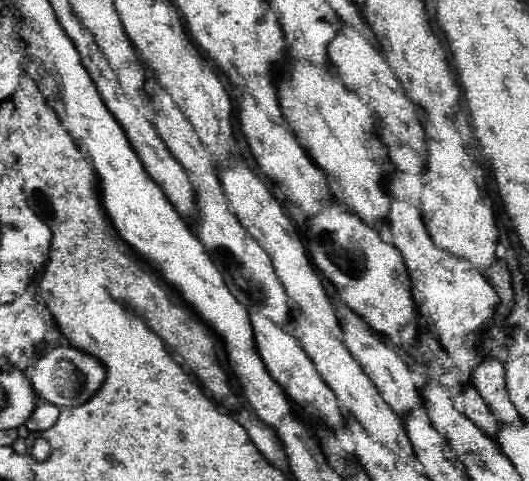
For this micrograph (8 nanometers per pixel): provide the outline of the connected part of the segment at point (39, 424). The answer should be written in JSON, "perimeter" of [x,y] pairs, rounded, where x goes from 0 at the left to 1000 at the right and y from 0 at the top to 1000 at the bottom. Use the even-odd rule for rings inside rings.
{"perimeter":[[[78,838],[78,842],[62,854],[49,886],[57,896],[85,896],[85,892],[93,892],[96,884],[108,879],[112,859],[115,859],[112,846],[96,842],[96,838]]]}

